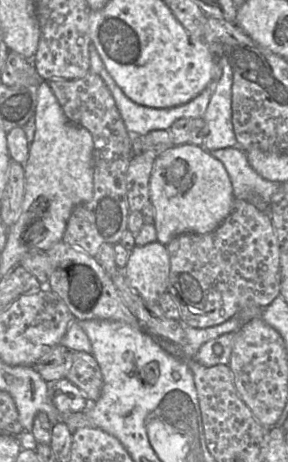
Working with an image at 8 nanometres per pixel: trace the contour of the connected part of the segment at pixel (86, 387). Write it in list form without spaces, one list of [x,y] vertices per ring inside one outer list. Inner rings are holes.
[[[74,351],[66,379],[81,390],[90,404],[100,398],[103,376],[99,364],[92,354]]]

